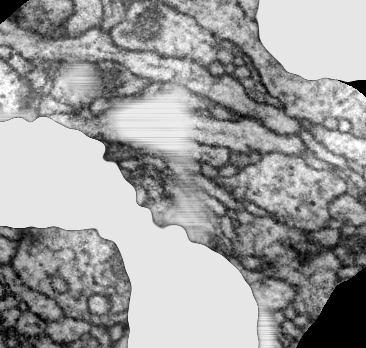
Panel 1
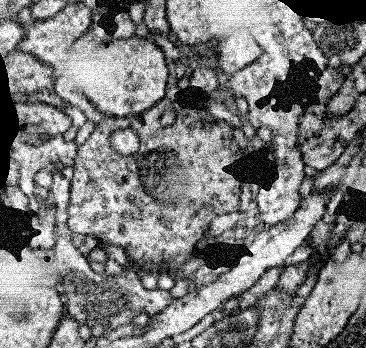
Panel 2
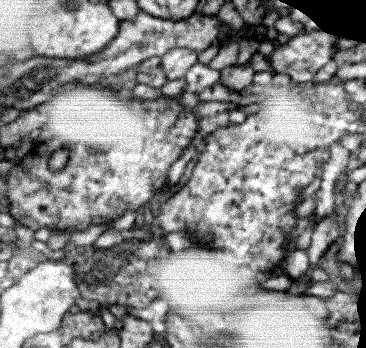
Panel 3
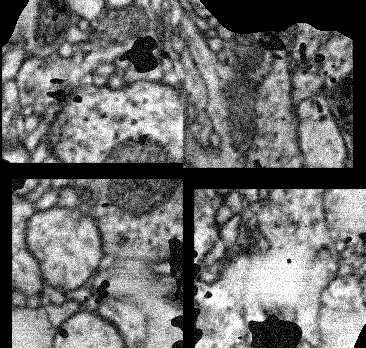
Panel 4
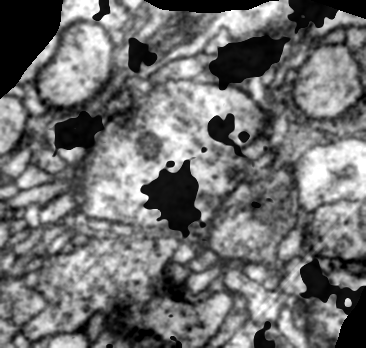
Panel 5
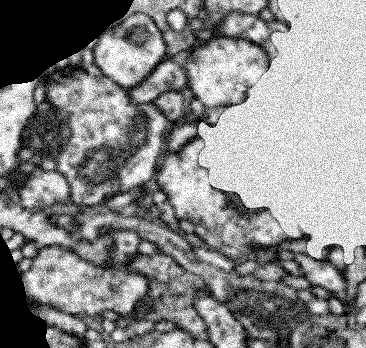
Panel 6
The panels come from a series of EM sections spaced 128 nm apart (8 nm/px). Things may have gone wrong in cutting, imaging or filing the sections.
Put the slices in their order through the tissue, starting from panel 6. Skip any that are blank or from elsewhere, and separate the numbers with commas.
6, 4, 2, 1, 5, 3

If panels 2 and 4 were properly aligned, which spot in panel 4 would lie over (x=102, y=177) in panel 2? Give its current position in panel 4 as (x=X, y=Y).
(x=78, y=140)

